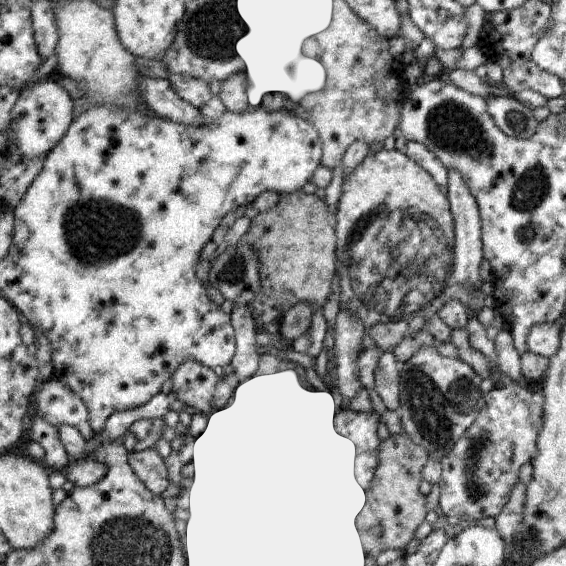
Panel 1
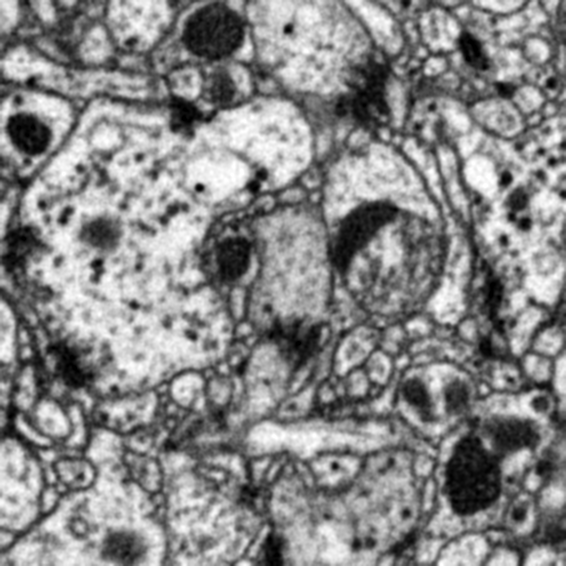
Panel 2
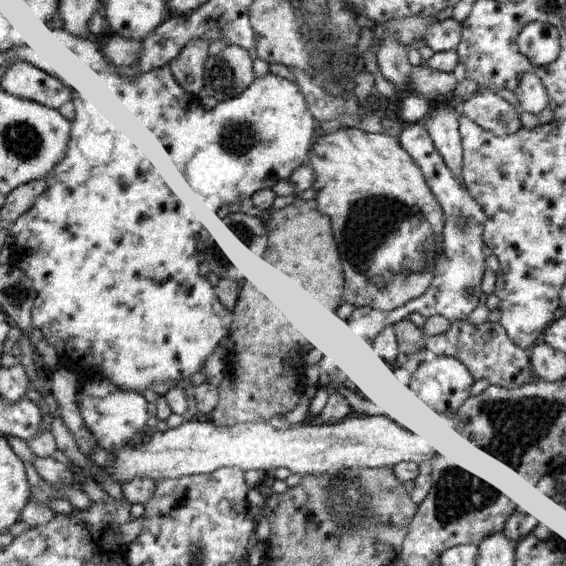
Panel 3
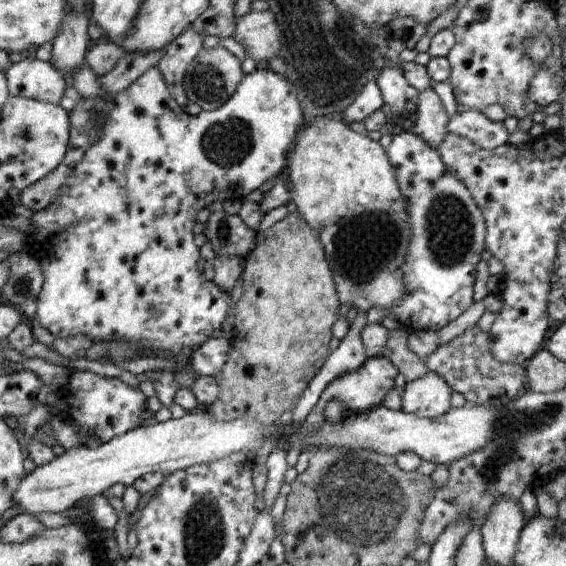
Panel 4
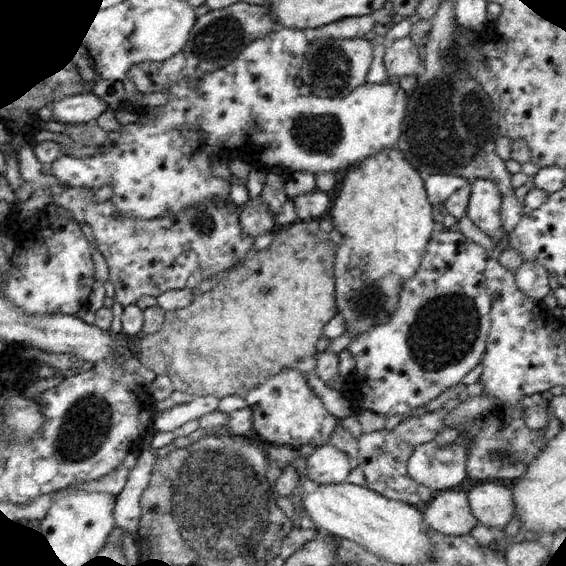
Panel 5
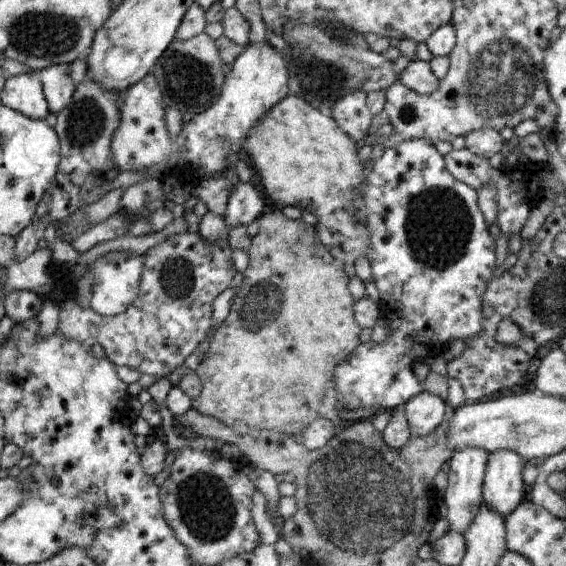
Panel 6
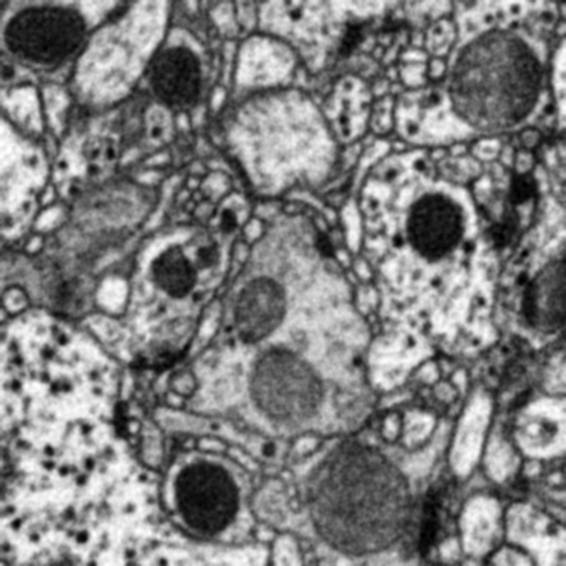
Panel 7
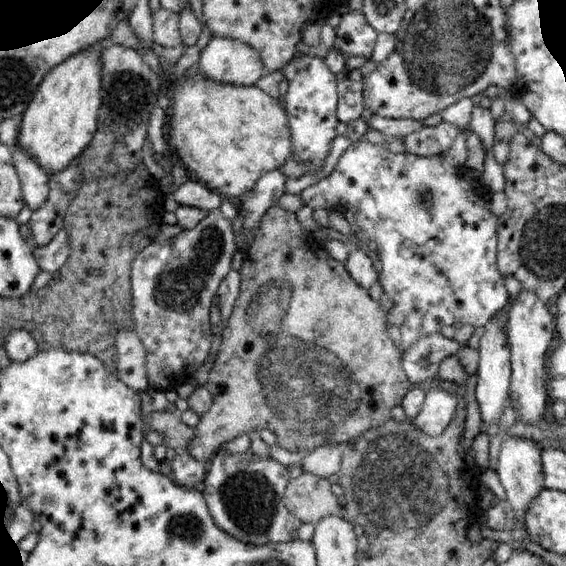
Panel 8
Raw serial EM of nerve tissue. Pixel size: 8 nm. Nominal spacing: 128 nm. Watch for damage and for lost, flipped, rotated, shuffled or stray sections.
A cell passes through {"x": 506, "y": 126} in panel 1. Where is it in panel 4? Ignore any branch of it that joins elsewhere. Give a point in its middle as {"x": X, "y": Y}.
{"x": 483, "y": 131}

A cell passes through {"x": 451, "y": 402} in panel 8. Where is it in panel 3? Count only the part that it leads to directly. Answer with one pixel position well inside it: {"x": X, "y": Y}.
{"x": 443, "y": 385}

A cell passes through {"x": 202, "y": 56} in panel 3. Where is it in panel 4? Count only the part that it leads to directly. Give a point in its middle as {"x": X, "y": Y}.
{"x": 180, "y": 54}

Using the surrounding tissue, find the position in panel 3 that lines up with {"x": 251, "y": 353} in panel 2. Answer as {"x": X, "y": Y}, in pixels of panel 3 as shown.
{"x": 242, "y": 363}

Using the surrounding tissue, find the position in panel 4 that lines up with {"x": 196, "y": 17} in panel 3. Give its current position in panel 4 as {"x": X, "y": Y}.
{"x": 188, "y": 26}

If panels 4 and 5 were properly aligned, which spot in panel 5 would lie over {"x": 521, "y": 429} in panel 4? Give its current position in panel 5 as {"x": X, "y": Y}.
{"x": 392, "y": 540}

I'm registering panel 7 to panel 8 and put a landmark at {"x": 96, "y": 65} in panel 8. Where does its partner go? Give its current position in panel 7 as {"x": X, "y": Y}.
{"x": 143, "y": 32}

